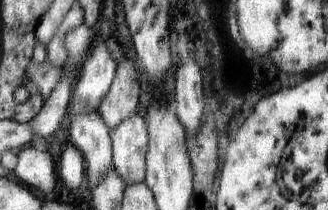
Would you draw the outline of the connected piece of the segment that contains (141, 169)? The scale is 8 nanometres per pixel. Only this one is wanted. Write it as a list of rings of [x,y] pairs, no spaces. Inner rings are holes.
[[[138,113],[123,119],[111,132],[112,168],[124,180],[126,186],[144,180],[146,175],[146,154],[148,151],[148,128],[146,120]]]

